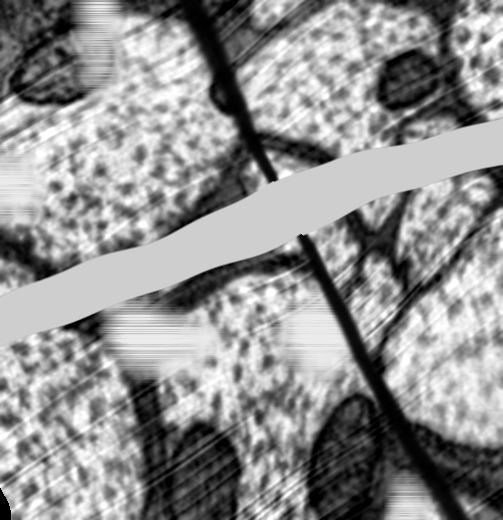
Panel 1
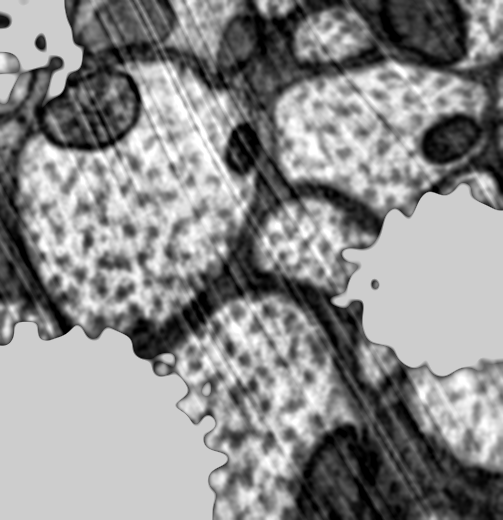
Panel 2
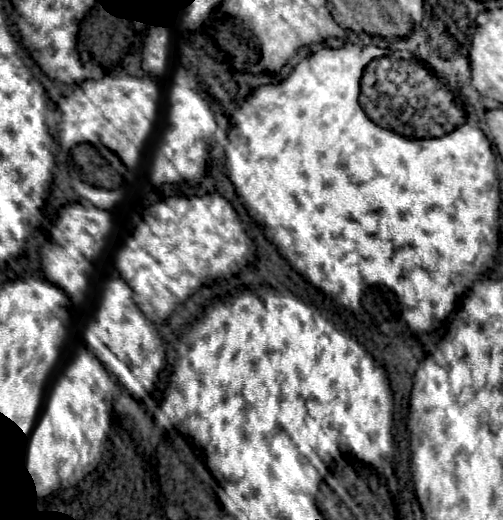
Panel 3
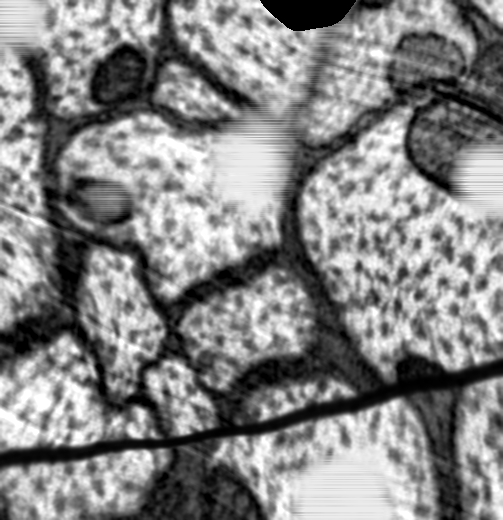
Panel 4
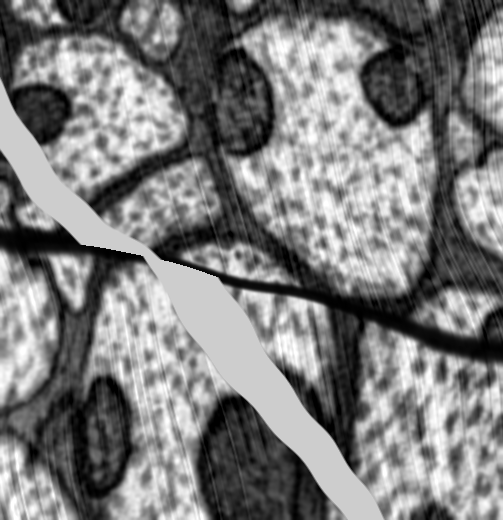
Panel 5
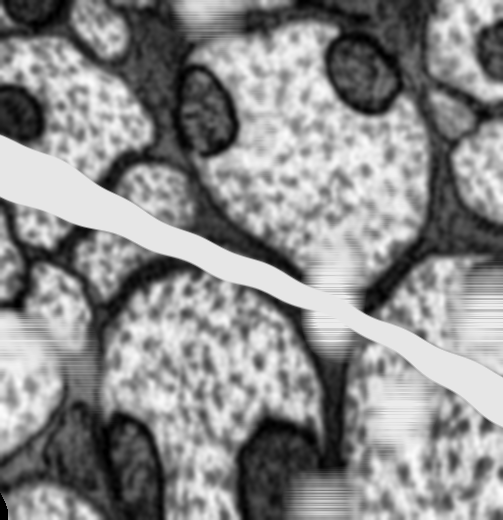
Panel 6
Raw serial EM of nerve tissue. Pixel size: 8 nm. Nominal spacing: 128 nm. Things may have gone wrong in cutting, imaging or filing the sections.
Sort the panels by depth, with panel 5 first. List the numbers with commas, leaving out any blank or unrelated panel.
5, 6, 1, 2, 3, 4

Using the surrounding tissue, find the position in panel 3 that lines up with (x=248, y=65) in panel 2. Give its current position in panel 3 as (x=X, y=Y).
(x=218, y=53)

